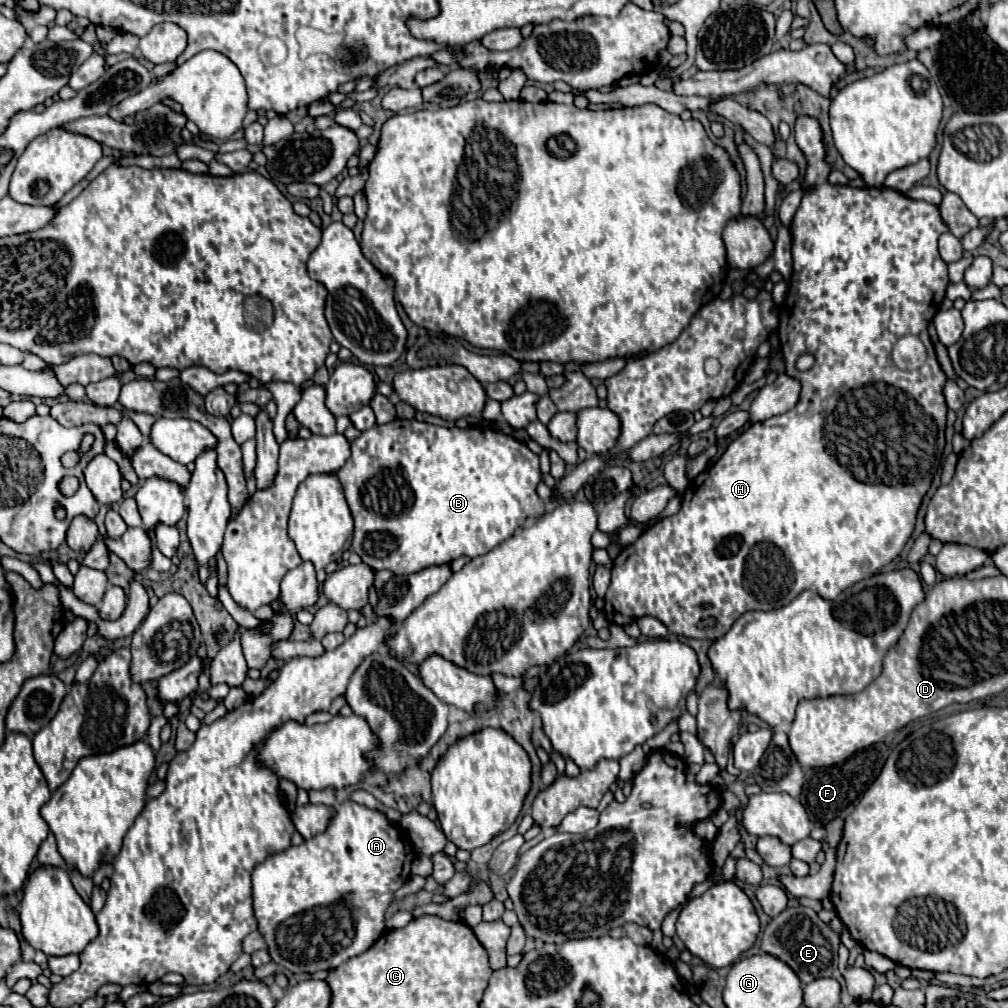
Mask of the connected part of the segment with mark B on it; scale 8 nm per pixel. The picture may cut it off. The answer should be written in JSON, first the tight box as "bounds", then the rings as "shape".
{"bounds":[336,418,546,574],"shape":[[[396,418],[384,426],[374,426],[366,432],[362,432],[360,438],[352,442],[352,456],[350,460],[336,472],[344,494],[346,502],[352,510],[354,516],[354,538],[352,538],[352,550],[362,558],[364,564],[368,564],[374,570],[390,570],[394,574],[414,574],[420,572],[428,566],[442,566],[448,564],[460,556],[480,556],[486,554],[488,550],[496,548],[502,540],[510,538],[520,524],[524,524],[528,518],[540,518],[540,514],[546,512],[544,500],[536,494],[536,486],[542,482],[542,472],[540,472],[540,460],[538,454],[534,454],[526,444],[514,440],[512,436],[498,432],[494,428],[484,428],[484,426],[470,426],[470,428],[442,428],[434,426],[428,422],[418,422],[418,420],[406,420],[406,418]]]}

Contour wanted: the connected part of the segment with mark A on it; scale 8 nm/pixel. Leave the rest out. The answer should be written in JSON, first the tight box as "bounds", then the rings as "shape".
{"bounds":[252,800,416,974],"shape":[[[344,800],[342,804],[336,806],[334,810],[334,818],[332,822],[328,824],[328,828],[320,834],[316,834],[314,838],[310,840],[304,840],[300,846],[290,846],[288,850],[280,852],[280,854],[274,854],[274,856],[268,856],[262,864],[258,864],[252,872],[252,888],[254,888],[254,914],[256,914],[256,920],[258,920],[258,930],[264,934],[266,938],[266,944],[268,944],[268,950],[270,950],[270,956],[276,964],[284,966],[286,970],[290,972],[308,972],[308,974],[314,974],[318,970],[328,970],[328,968],[336,968],[340,966],[342,962],[346,962],[348,958],[354,958],[358,954],[362,954],[364,950],[368,950],[382,934],[384,934],[384,914],[386,914],[386,908],[390,906],[392,898],[394,898],[394,890],[398,890],[408,878],[410,878],[410,864],[412,860],[416,858],[416,852],[402,840],[406,838],[404,832],[392,824],[384,812],[380,810],[370,810],[362,804],[356,804],[352,800]]]}

